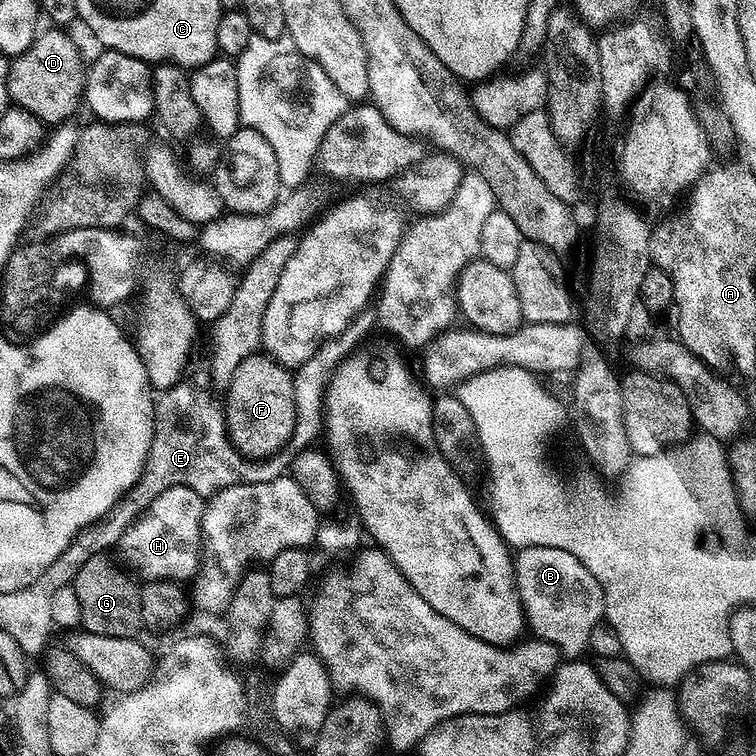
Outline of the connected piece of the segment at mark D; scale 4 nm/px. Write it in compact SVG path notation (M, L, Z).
M59 27L41 31L34 43L21 56L15 57L8 65L8 99L15 107L37 117L46 126L65 123L68 116L79 106L84 90L86 75L85 61L80 61L76 44Z

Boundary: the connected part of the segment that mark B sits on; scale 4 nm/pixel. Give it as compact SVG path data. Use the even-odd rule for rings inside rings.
M530 546L515 553L516 589L524 606L527 625L537 637L550 642L561 657L580 658L589 651L590 634L604 620L604 585L561 548Z

